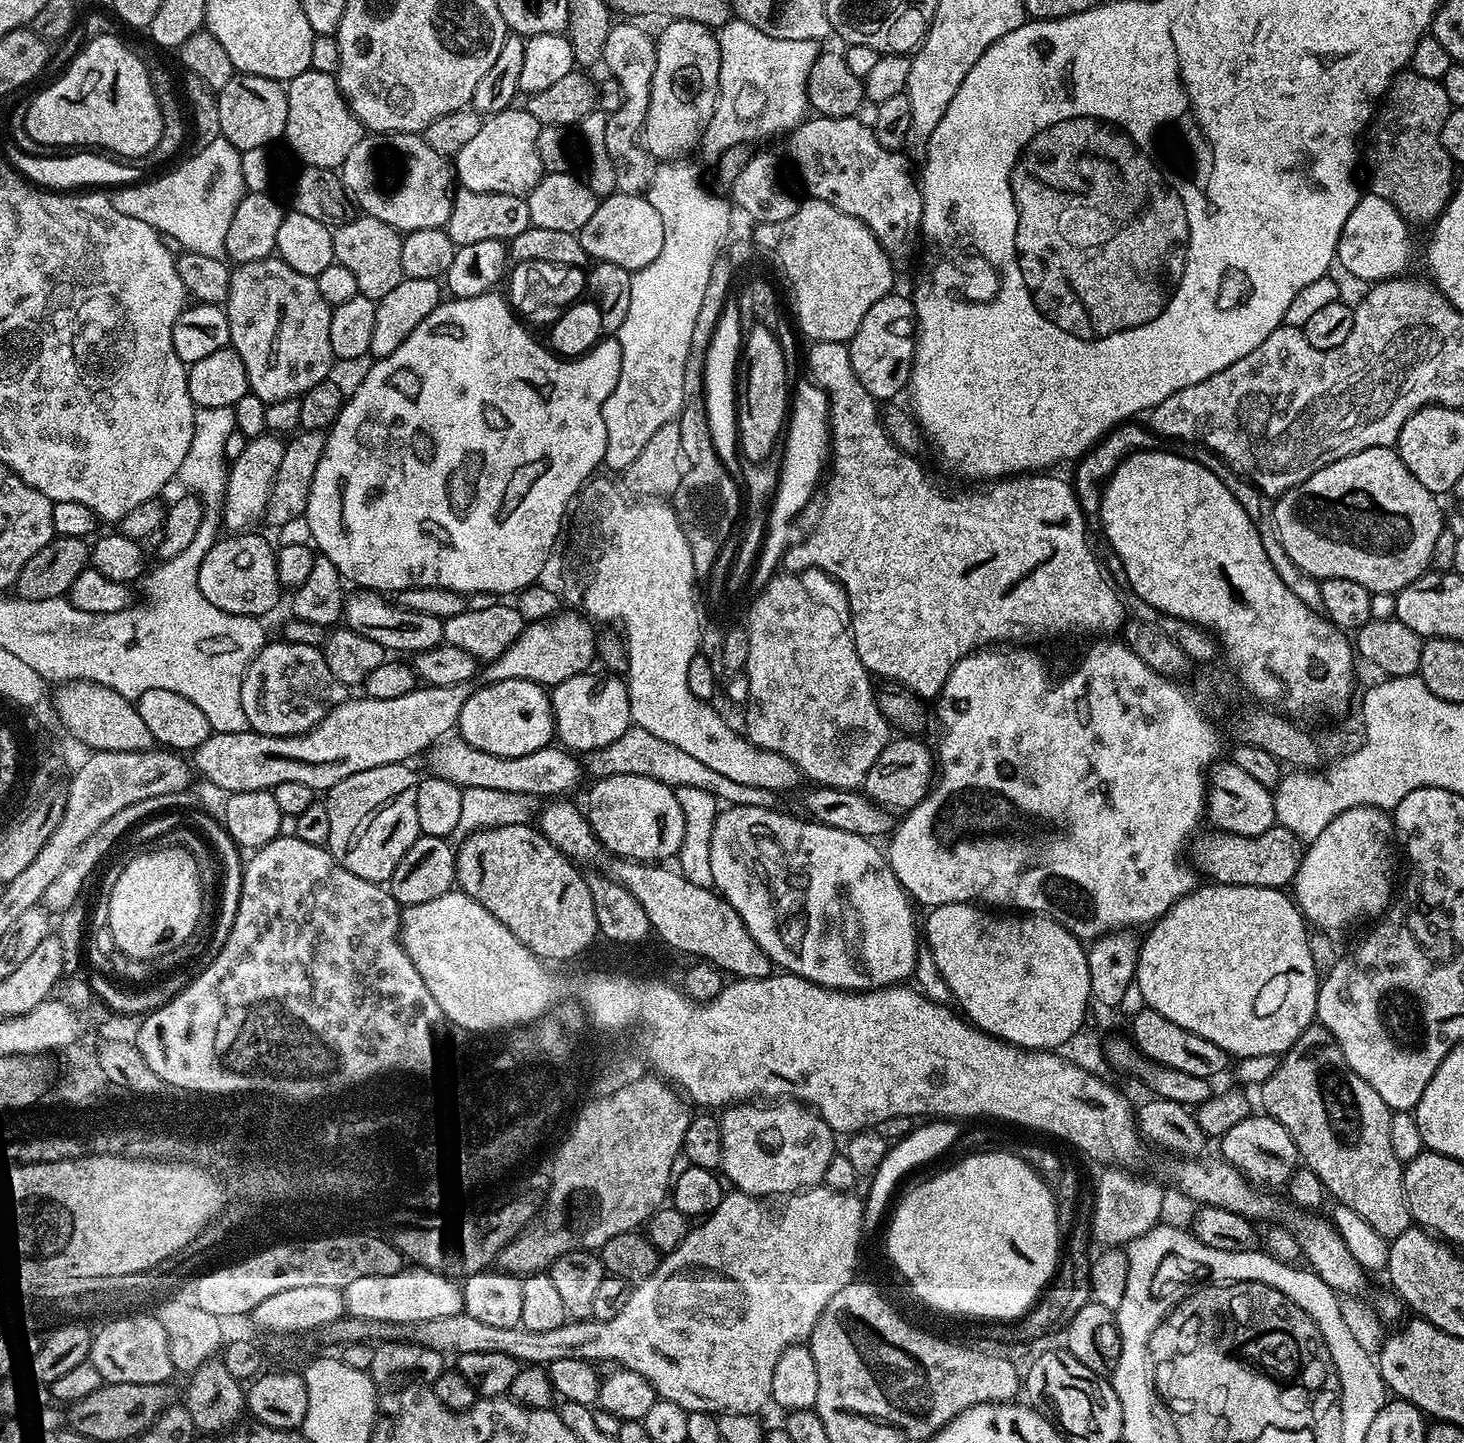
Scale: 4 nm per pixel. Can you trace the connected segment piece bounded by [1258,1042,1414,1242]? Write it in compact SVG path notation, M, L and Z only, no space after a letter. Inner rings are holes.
M1334 1042L1327 1043L1322 1045L1321 1048L1293 1046L1283 1053L1280 1065L1274 1070L1274 1074L1270 1074L1270 1078L1266 1078L1266 1082L1259 1085L1260 1100L1264 1103L1263 1111L1267 1115L1273 1116L1278 1122L1282 1122L1282 1126L1286 1126L1286 1130L1290 1130L1290 1138L1294 1138L1294 1146L1298 1146L1303 1167L1314 1170L1314 1174L1318 1174L1325 1193L1335 1203L1350 1206L1350 1210L1354 1210L1354 1214L1360 1215L1365 1222L1370 1222L1370 1226L1374 1226L1374 1230L1378 1230L1378 1234L1382 1234L1391 1242L1394 1238L1398 1238L1398 1234L1402 1234L1408 1228L1413 1227L1414 1224L1412 1212L1408 1208L1408 1199L1404 1193L1404 1164L1390 1147L1390 1122L1392 1121L1393 1111L1386 1106L1386 1102L1382 1102L1382 1098L1378 1098L1378 1090L1374 1090L1374 1086L1370 1086L1358 1074L1354 1074L1352 1069L1344 1063L1344 1055L1340 1047Z

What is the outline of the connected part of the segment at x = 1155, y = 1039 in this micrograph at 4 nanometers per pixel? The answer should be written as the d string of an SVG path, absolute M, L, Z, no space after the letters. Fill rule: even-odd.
M1145 1006L1138 1013L1130 1017L1132 1033L1130 1039L1135 1044L1141 1056L1147 1057L1154 1064L1161 1064L1164 1068L1178 1070L1182 1074L1190 1074L1194 1078L1211 1081L1212 1076L1219 1072L1227 1073L1230 1068L1230 1057L1222 1050L1222 1046L1214 1046L1210 1038L1202 1038L1202 1034L1194 1034L1178 1022L1170 1022L1170 1018L1162 1018L1158 1010Z

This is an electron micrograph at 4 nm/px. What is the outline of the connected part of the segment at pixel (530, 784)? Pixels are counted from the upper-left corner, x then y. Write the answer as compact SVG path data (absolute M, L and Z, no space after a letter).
M445 738L432 745L426 753L426 759L430 767L431 775L438 778L446 778L450 782L459 784L461 788L481 788L482 790L506 790L512 794L526 794L533 798L562 798L572 794L580 784L580 779L585 779L586 768L580 764L575 755L563 746L549 746L542 750L534 750L534 754L522 754L518 758L506 758L498 754L486 754L486 750L478 750L459 738Z

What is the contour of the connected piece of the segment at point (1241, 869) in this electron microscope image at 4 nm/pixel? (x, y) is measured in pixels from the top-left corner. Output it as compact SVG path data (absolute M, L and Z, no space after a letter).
M1273 826L1270 830L1266 830L1266 834L1257 836L1239 836L1219 830L1211 831L1205 836L1197 835L1190 844L1193 860L1191 863L1203 875L1205 872L1209 881L1281 890L1287 889L1295 881L1298 866L1304 857L1305 845L1294 834L1290 834L1290 830Z

